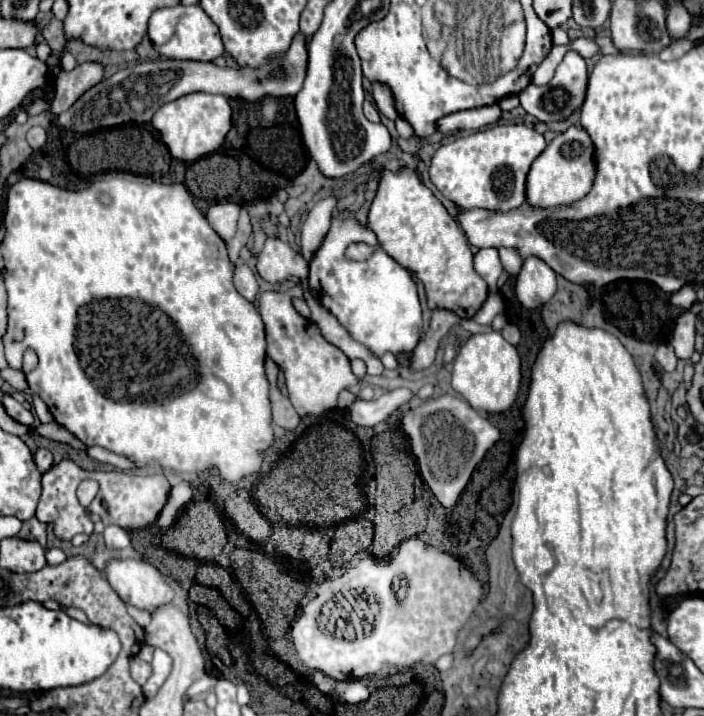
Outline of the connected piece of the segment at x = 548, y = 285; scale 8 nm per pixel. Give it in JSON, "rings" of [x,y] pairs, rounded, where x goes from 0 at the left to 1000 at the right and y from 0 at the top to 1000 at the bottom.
{"rings":[[[753,358],[744,363],[744,372],[733,388],[733,416],[744,430],[773,427],[790,408],[790,383],[767,360]]]}

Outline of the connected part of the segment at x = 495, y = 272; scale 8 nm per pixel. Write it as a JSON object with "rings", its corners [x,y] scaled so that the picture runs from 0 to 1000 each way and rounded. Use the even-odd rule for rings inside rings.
{"rings":[[[682,346],[673,355],[673,374],[693,394],[693,399],[702,402],[713,383],[713,366],[707,358],[707,346]]]}

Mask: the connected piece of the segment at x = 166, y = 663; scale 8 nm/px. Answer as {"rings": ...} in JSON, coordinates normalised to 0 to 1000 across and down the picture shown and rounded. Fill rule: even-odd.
{"rings":[[[222,905],[219,908],[219,919],[216,919],[216,933],[219,933],[216,936],[216,944],[210,947],[210,953],[202,961],[207,975],[216,975],[224,966],[224,961],[233,955],[233,950],[239,947],[241,933],[244,933],[244,919],[233,908]]]}

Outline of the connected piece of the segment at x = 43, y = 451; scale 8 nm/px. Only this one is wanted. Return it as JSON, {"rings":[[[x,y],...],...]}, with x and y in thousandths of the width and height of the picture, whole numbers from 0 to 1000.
{"rings":[[[54,626],[51,634],[48,634],[48,645],[51,645],[51,651],[54,651],[57,659],[65,659],[77,648],[74,631],[68,626]]]}

